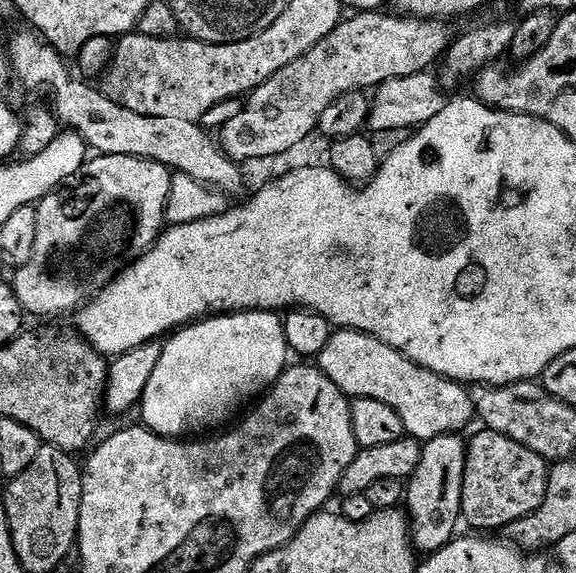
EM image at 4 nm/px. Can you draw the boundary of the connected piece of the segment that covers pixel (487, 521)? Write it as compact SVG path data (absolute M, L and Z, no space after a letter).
M485 428L473 442L469 441L464 455L466 468L462 480L460 512L463 521L476 529L473 531L488 532L484 530L515 527L531 518L539 509L548 487L549 467L545 459L526 453L513 445L509 438L504 438L491 428Z

